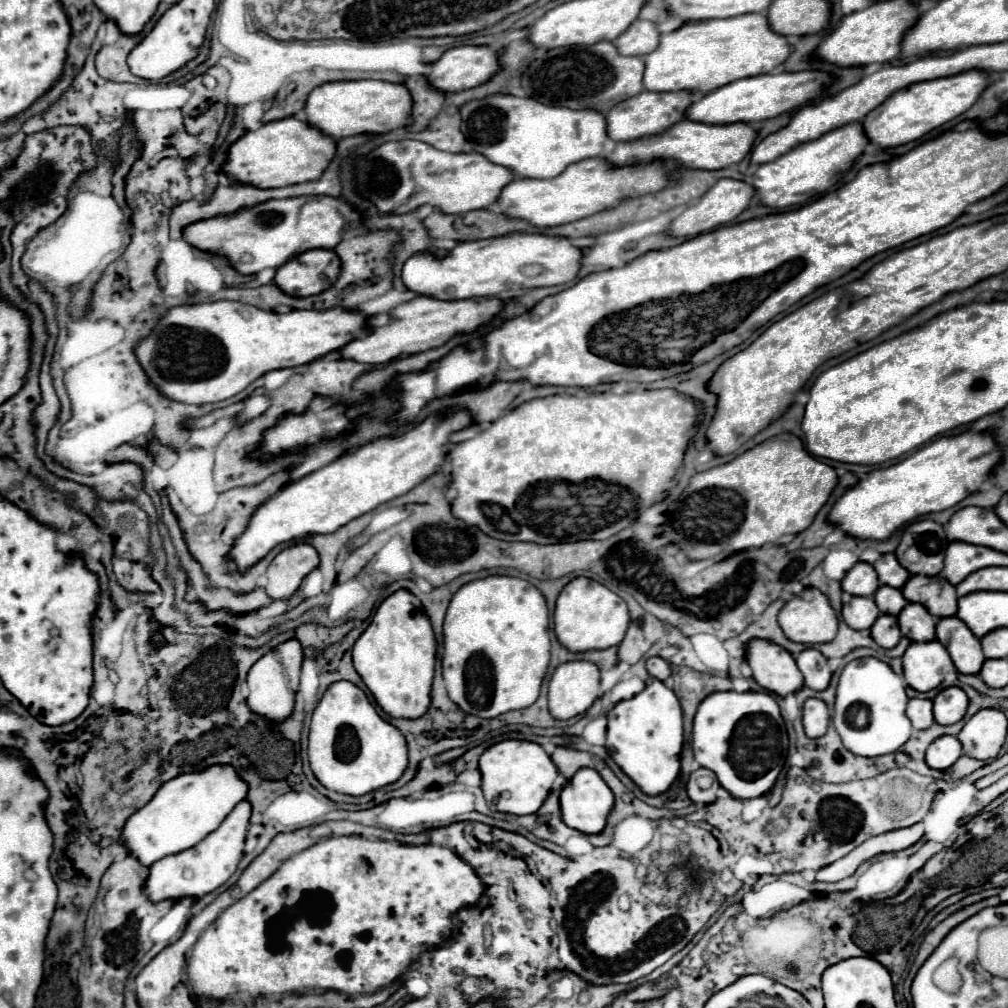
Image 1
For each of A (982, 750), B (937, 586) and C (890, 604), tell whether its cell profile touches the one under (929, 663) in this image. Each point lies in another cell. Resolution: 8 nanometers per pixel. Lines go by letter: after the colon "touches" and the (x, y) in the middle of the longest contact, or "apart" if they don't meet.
A: apart
B: apart
C: apart

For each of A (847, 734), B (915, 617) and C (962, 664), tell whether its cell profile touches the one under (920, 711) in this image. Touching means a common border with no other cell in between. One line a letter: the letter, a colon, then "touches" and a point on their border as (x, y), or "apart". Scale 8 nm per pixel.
A: touches (908, 716)
B: apart
C: apart

